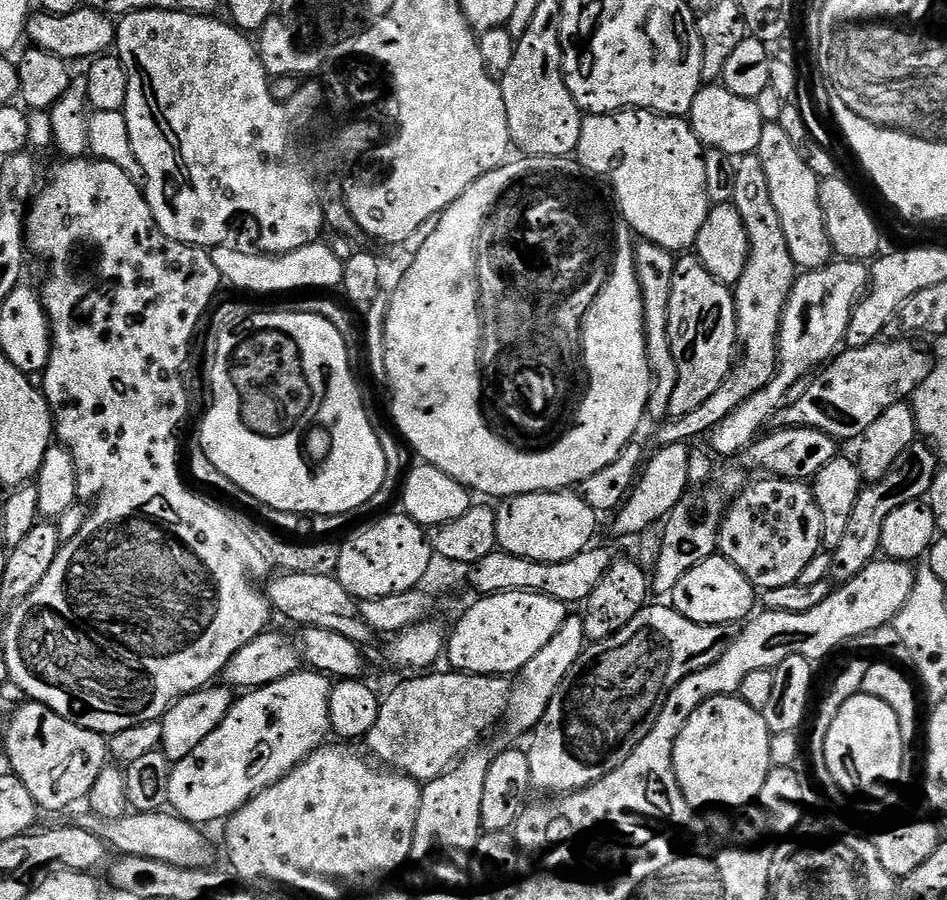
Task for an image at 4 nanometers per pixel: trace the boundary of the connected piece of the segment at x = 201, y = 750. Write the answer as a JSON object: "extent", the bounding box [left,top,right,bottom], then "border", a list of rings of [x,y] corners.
{"extent":[166,670,333,826],"border":[[[297,670],[291,672],[286,678],[282,678],[278,682],[274,682],[270,687],[254,688],[243,693],[244,696],[235,701],[232,709],[226,714],[226,718],[213,730],[207,738],[198,746],[194,746],[194,750],[190,750],[190,754],[186,754],[186,758],[177,761],[169,771],[168,782],[166,788],[167,805],[171,811],[180,817],[180,819],[187,821],[189,824],[197,826],[205,826],[204,824],[212,824],[215,820],[219,822],[227,821],[228,817],[235,813],[242,807],[243,804],[248,803],[253,796],[262,788],[268,788],[274,782],[281,780],[290,769],[296,767],[297,764],[303,762],[307,756],[315,752],[317,748],[325,743],[324,735],[329,735],[330,725],[328,722],[328,699],[332,693],[333,681],[325,676],[323,672],[315,670]]]}

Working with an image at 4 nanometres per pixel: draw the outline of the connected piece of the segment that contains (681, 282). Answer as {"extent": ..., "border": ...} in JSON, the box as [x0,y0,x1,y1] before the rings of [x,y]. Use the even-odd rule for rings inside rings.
{"extent":[668,254,738,416],"border":[[[684,254],[676,261],[674,282],[670,286],[670,310],[668,311],[668,337],[674,350],[674,362],[678,362],[678,386],[670,389],[672,396],[668,400],[668,416],[685,416],[702,406],[718,386],[732,372],[733,363],[738,355],[736,347],[736,298],[729,285],[718,282],[702,266],[695,255]]]}

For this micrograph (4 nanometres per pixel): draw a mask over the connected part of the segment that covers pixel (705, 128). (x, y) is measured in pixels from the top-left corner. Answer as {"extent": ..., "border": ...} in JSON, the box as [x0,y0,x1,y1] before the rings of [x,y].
{"extent":[690,82,766,158],"border":[[[712,82],[701,87],[699,94],[694,98],[690,123],[694,134],[705,149],[722,150],[733,158],[751,156],[759,149],[762,130],[766,123],[766,117],[760,106],[757,101],[738,98],[738,94],[730,94],[730,90]]]}

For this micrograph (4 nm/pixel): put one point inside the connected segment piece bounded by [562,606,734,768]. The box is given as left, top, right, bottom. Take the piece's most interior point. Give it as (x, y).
(616, 700)

